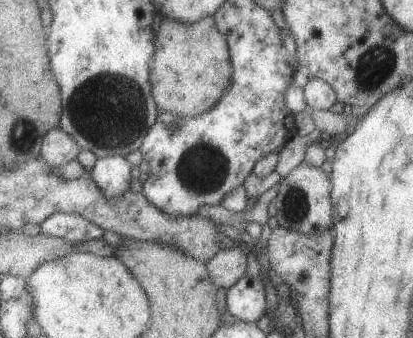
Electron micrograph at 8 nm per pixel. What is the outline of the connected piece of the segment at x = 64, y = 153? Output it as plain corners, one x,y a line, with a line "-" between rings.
60,127
51,128
42,137
40,156
53,169
75,160
81,148

